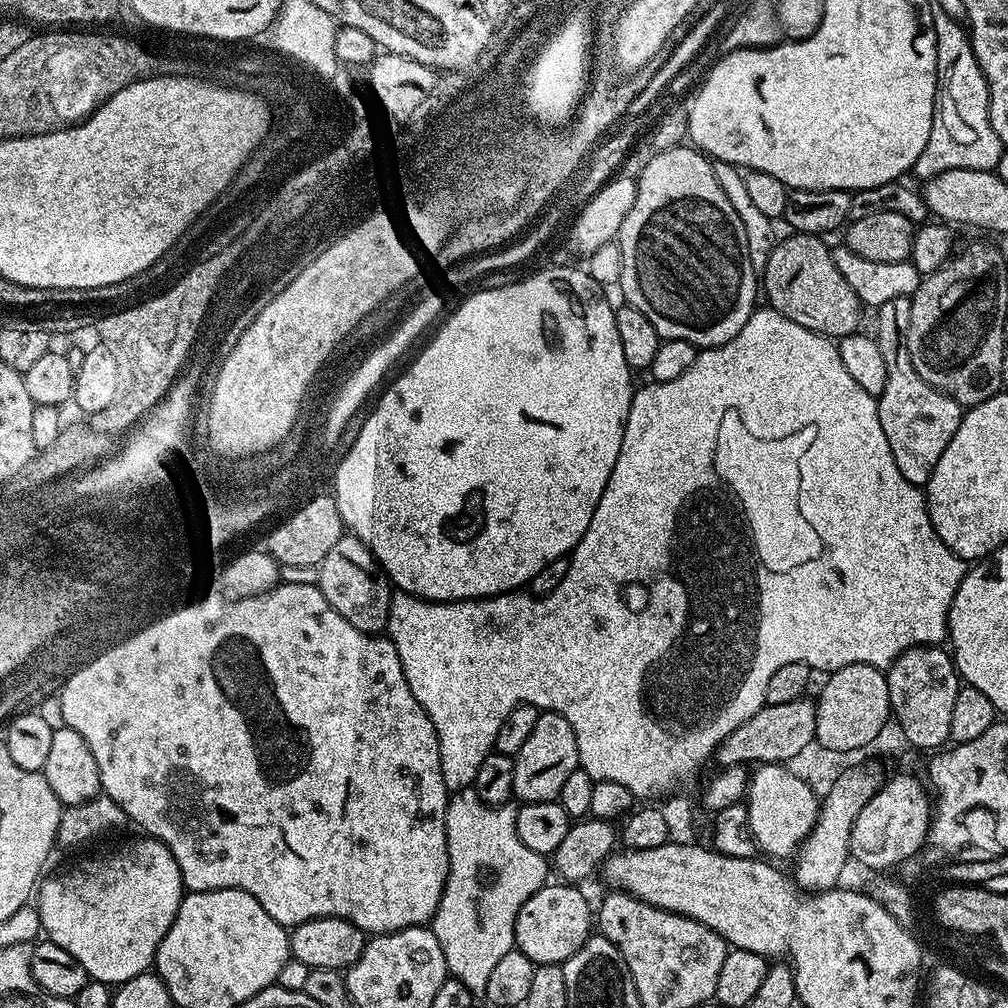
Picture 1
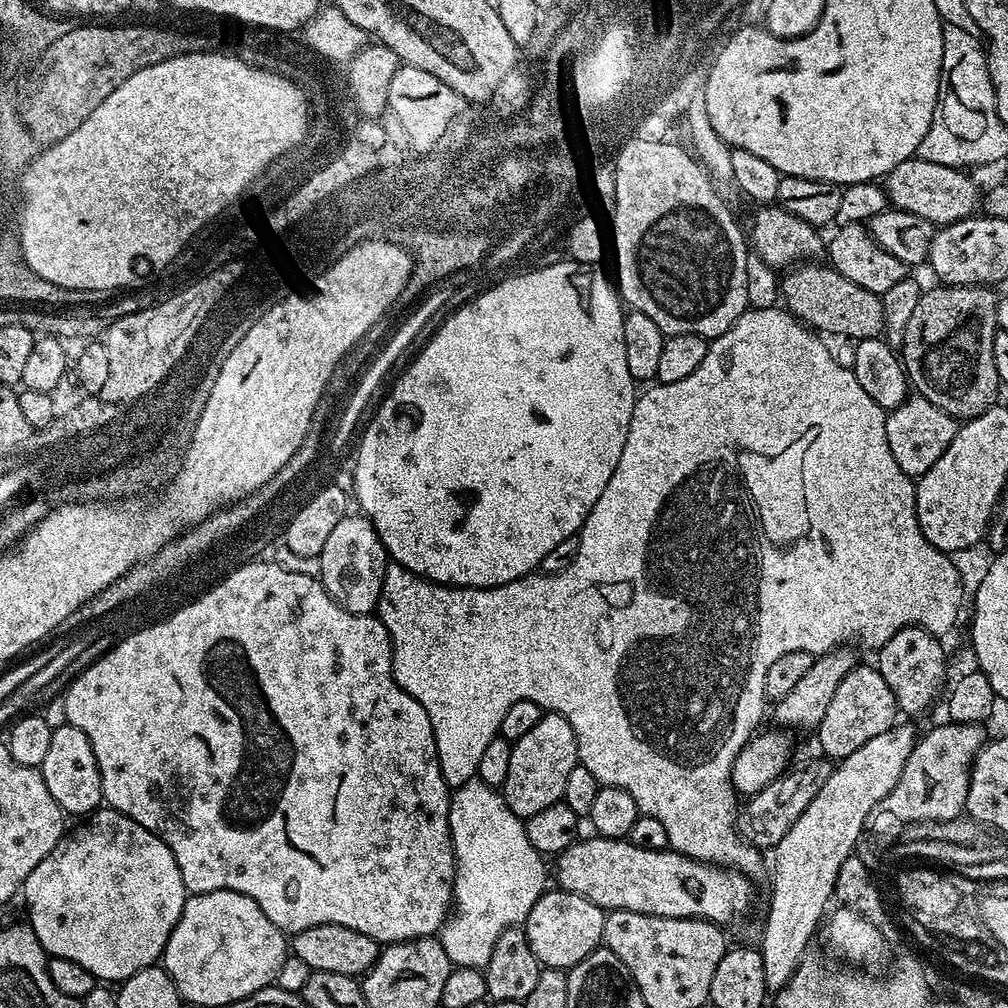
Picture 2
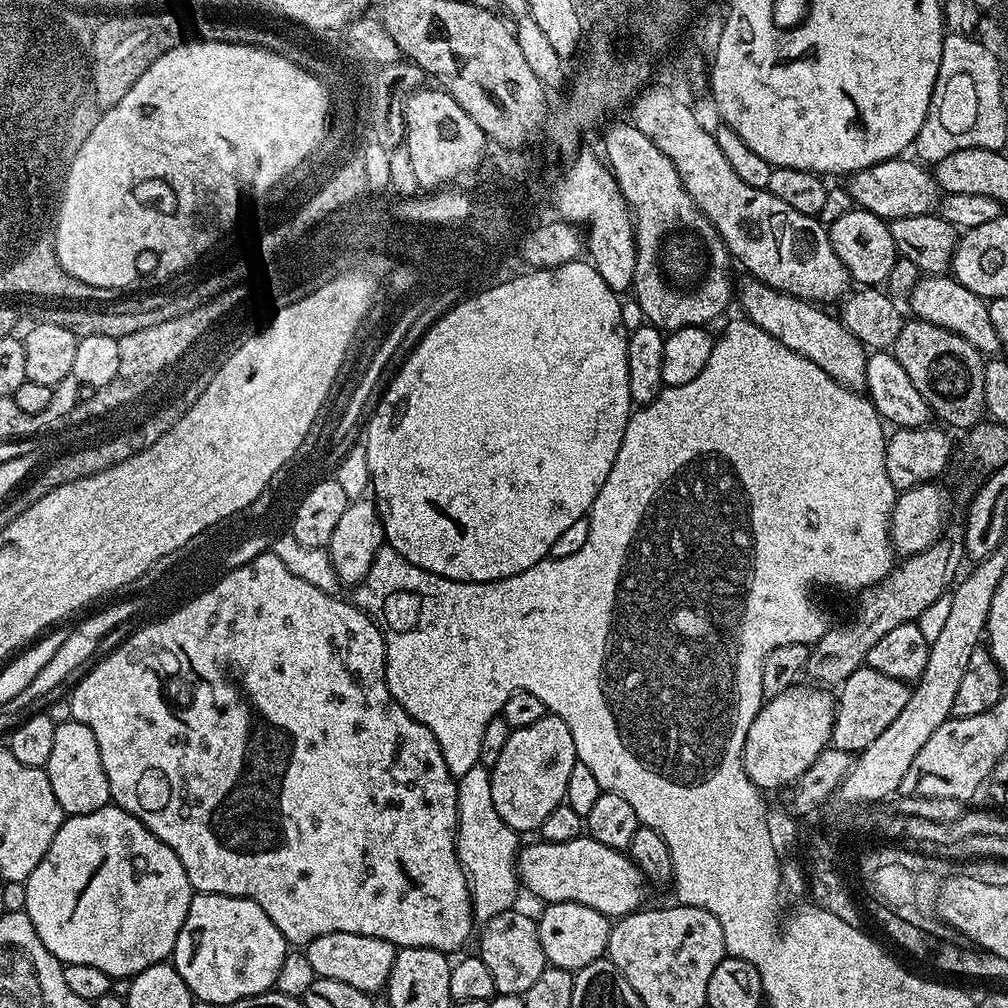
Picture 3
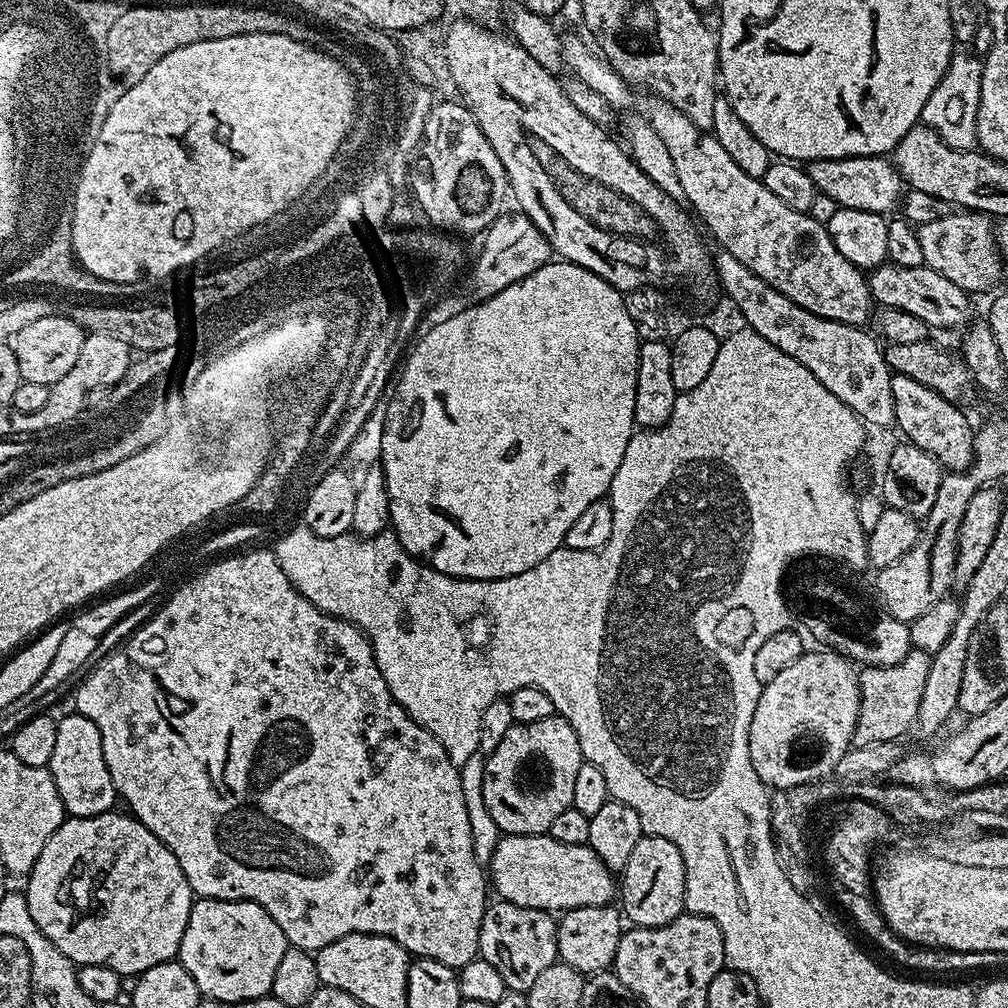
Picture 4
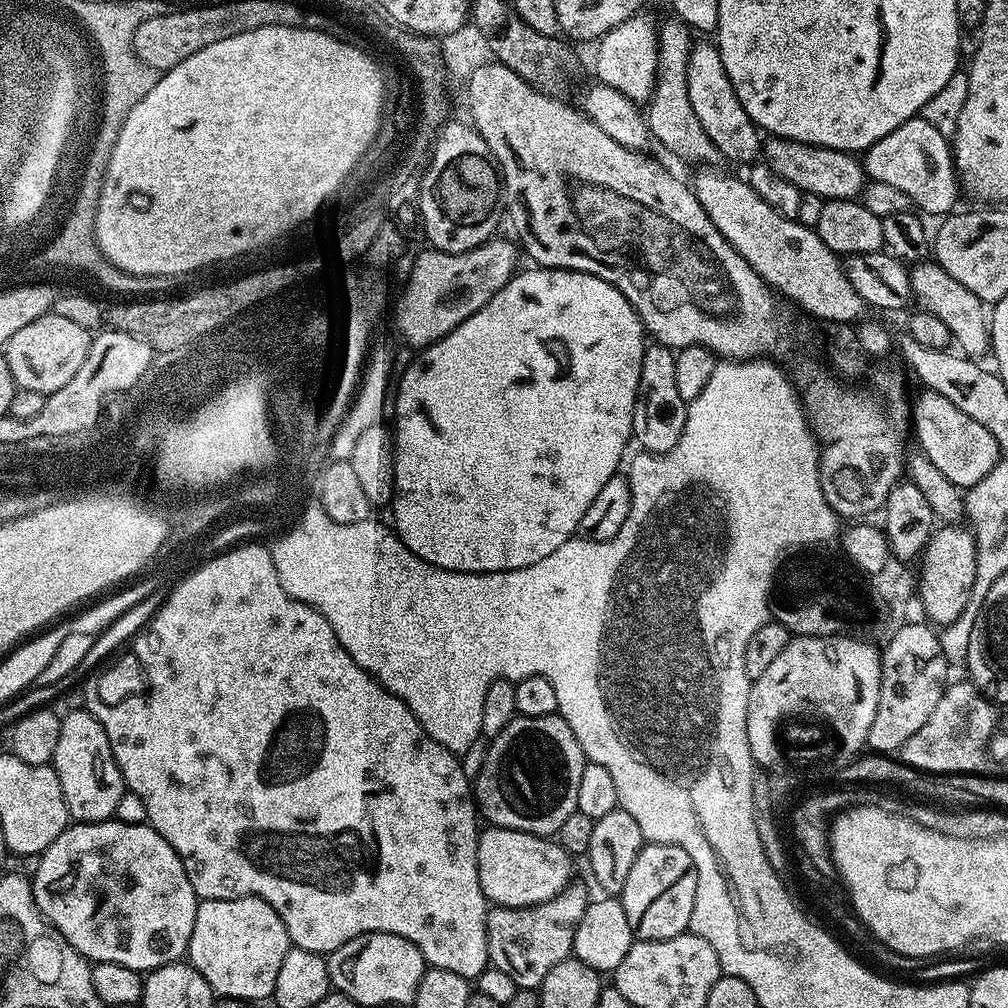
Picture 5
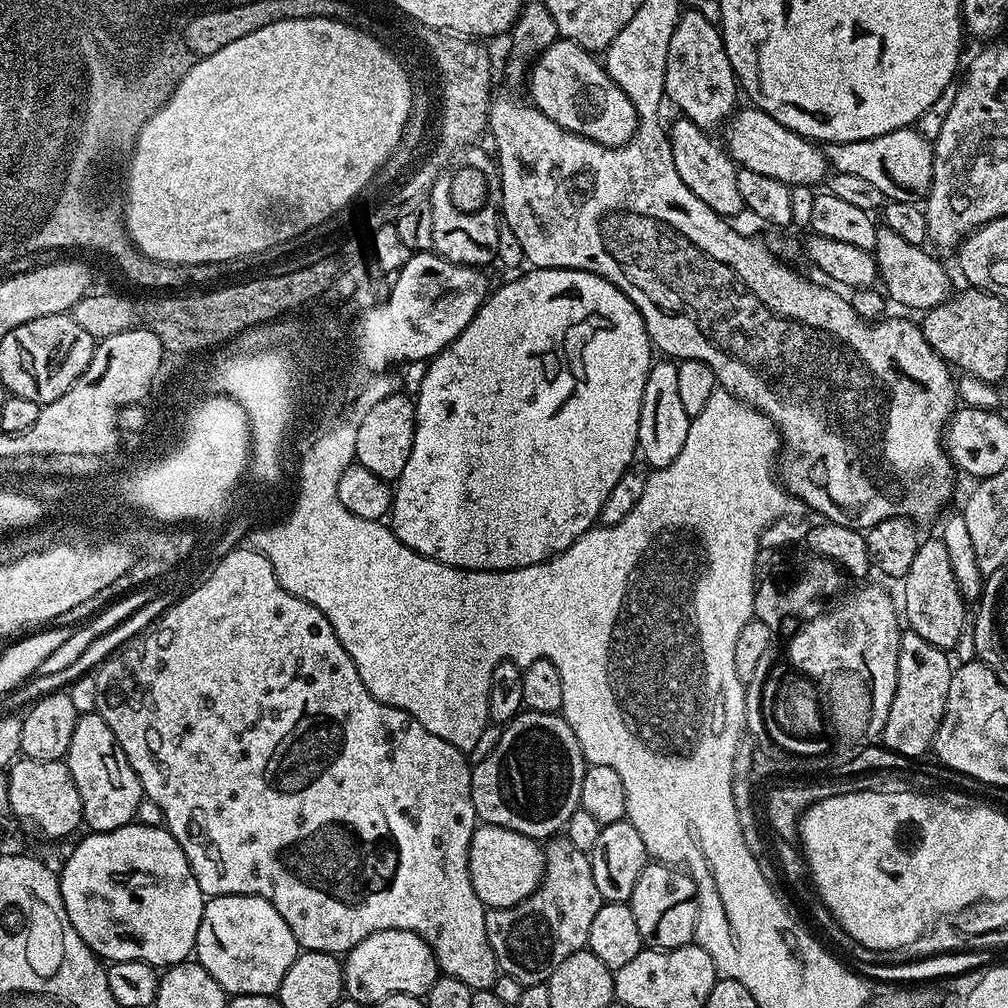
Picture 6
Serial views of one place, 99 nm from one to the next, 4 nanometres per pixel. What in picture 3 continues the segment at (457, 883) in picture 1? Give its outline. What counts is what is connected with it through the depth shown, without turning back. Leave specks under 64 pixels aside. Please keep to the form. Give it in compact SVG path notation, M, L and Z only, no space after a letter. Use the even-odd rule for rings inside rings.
M478 763L474 770L458 777L456 786L456 853L468 876L468 888L472 891L472 914L477 921L487 922L498 914L509 911L516 900L516 891L522 885L516 874L516 857L522 847L521 837L502 822L498 810L494 810L494 798L490 794L492 773Z

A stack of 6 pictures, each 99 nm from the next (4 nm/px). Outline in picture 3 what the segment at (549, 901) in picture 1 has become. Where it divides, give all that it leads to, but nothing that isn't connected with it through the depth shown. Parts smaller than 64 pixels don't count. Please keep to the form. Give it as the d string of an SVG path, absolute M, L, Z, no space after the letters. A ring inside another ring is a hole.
M578 902L548 904L545 912L538 916L540 941L544 959L553 968L565 968L573 974L582 966L601 959L607 953L608 939L613 921L590 906Z

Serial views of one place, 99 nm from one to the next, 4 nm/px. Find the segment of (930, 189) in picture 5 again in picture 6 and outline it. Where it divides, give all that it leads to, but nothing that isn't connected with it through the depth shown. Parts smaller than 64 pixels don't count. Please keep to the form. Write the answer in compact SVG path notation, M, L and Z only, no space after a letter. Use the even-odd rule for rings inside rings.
M909 126L878 134L878 138L824 144L822 151L833 173L855 174L857 178L866 179L877 190L882 190L888 200L920 202L927 197L932 185L932 146L933 141L927 140L915 127Z

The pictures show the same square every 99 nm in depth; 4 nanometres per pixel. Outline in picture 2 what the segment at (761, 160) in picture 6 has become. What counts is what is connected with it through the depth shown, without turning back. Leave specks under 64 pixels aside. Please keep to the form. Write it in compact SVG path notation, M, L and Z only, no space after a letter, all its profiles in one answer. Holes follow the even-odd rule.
M913 158L894 166L894 170L883 177L882 187L891 207L918 214L933 226L947 226L956 220L965 220L977 211L978 192L976 196L976 184L968 174L967 171L945 164Z

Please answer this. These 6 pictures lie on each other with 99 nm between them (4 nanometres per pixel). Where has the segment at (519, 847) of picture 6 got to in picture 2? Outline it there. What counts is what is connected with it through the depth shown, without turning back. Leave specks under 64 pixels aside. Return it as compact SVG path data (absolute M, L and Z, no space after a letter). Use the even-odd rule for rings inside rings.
M589 835L589 840L577 839L565 852L555 857L554 880L565 892L573 892L594 906L605 910L630 910L647 916L662 918L682 918L683 920L707 920L709 924L729 926L740 920L752 904L753 881L730 868L721 868L715 864L703 864L701 860L692 860L681 852L659 848L650 850L634 846L627 840L608 840L604 836Z

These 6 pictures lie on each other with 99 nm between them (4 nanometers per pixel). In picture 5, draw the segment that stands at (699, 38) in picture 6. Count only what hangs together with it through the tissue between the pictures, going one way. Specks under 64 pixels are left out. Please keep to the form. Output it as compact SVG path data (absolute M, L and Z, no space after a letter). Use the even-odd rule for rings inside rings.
M693 43L692 51L688 53L686 86L690 106L694 106L694 114L698 114L702 130L706 130L710 142L714 142L721 157L725 161L728 159L736 164L744 164L743 166L751 165L761 155L762 136L750 114L742 110L742 102L738 102L738 94L734 94L734 86L726 74L726 66L722 66L720 49L715 43Z

